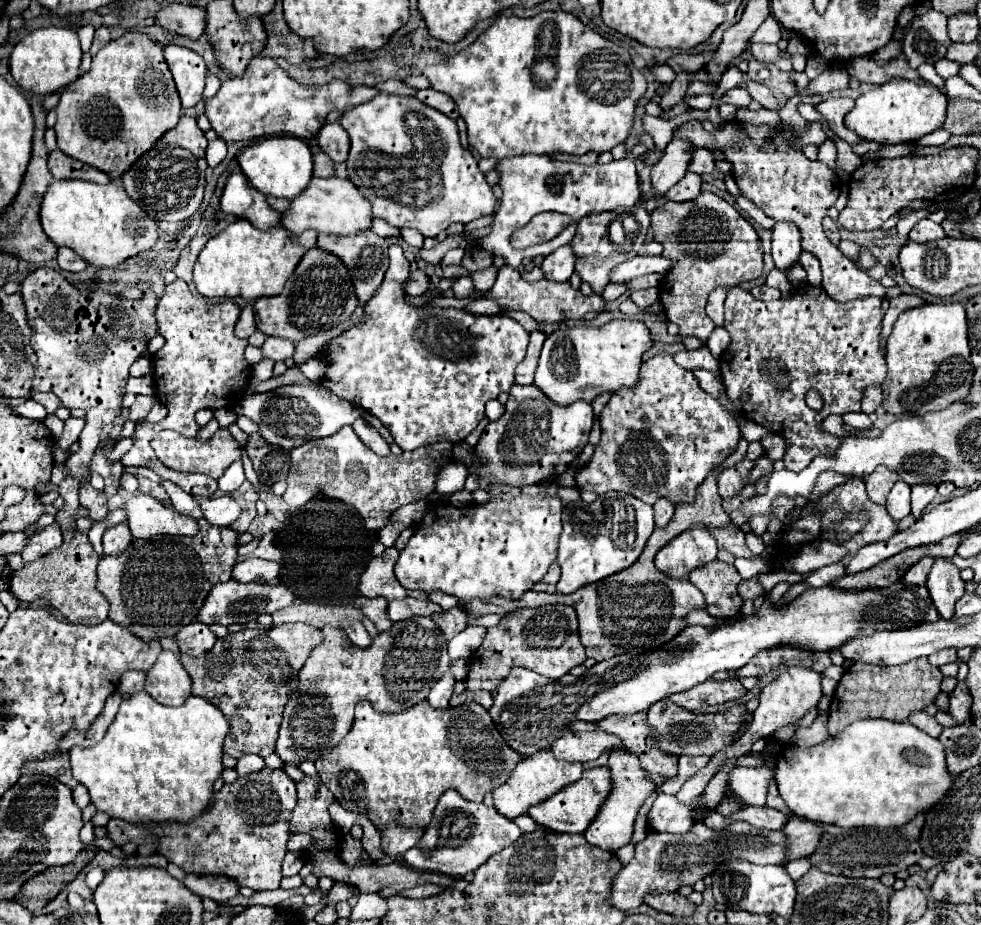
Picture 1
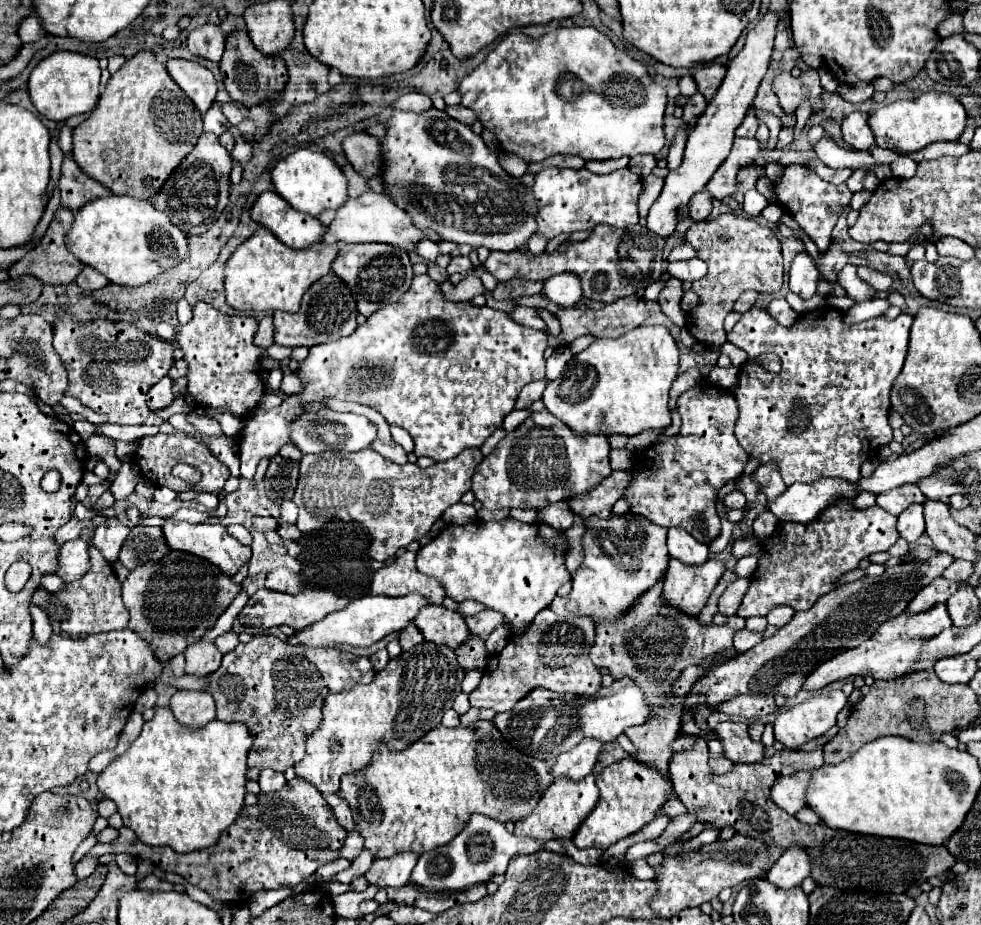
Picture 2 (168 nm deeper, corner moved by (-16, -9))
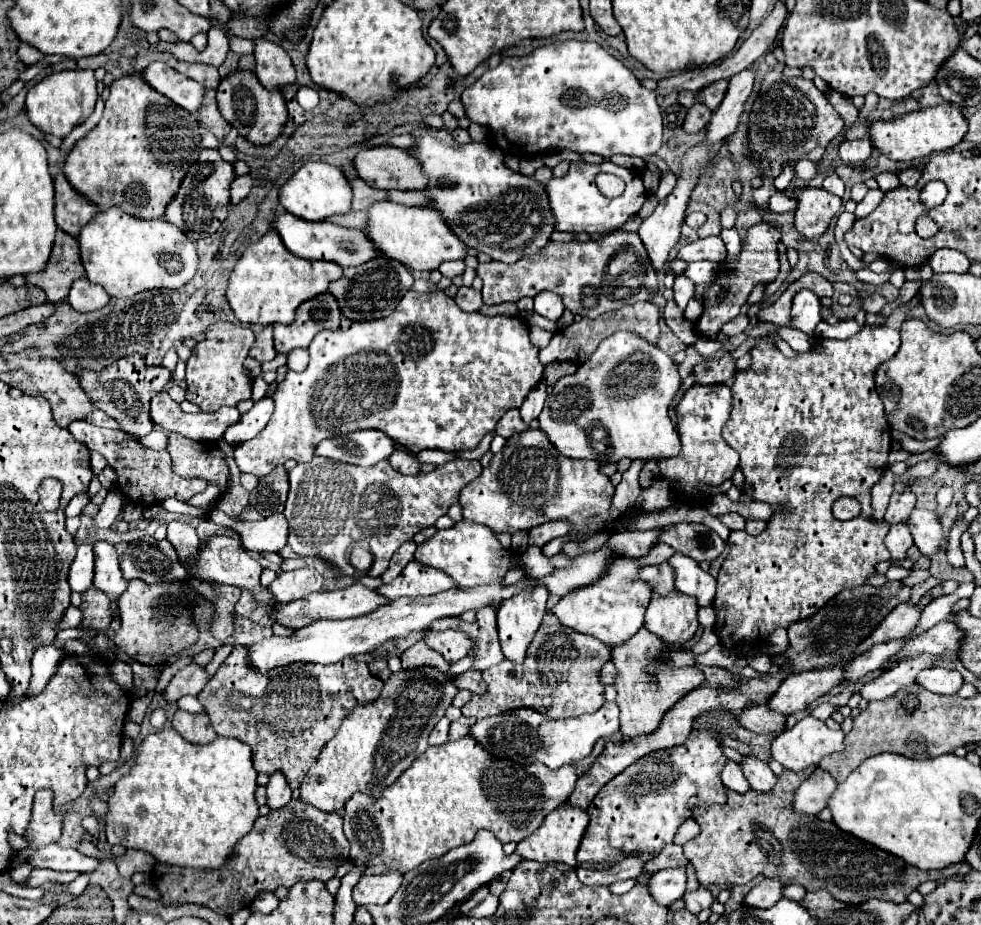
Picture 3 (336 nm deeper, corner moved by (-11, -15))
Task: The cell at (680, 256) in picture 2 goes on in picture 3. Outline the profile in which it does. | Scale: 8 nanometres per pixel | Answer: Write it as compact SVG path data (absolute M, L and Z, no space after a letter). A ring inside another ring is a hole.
M705 237L705 239L697 239L695 243L689 243L689 245L681 247L677 257L687 261L687 263L703 261L703 259L721 263L727 257L727 249L725 249L721 237Z

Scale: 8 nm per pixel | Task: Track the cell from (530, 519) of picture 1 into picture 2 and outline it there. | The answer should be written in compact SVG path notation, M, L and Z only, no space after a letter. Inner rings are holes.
M474 519L462 527L458 525L446 527L436 539L432 539L428 545L424 545L418 551L416 565L420 573L442 581L446 595L452 597L454 601L466 601L466 599L480 601L488 609L502 613L504 621L510 623L514 635L522 635L526 627L534 621L536 613L548 607L556 597L556 591L566 581L570 581L570 575L566 577L566 567L564 567L566 551L568 551L566 535L544 523L526 525L516 519L504 519L504 521Z

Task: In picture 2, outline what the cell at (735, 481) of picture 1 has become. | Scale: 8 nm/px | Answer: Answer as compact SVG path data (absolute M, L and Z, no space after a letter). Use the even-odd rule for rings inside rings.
M732 491L730 495L724 497L724 505L726 505L728 509L744 509L746 497L744 497L740 491Z

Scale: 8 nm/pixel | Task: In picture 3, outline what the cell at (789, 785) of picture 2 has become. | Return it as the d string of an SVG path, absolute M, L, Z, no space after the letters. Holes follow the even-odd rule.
M817 767L813 775L793 793L793 811L797 815L817 815L821 809L825 809L831 791L835 791L835 779Z

